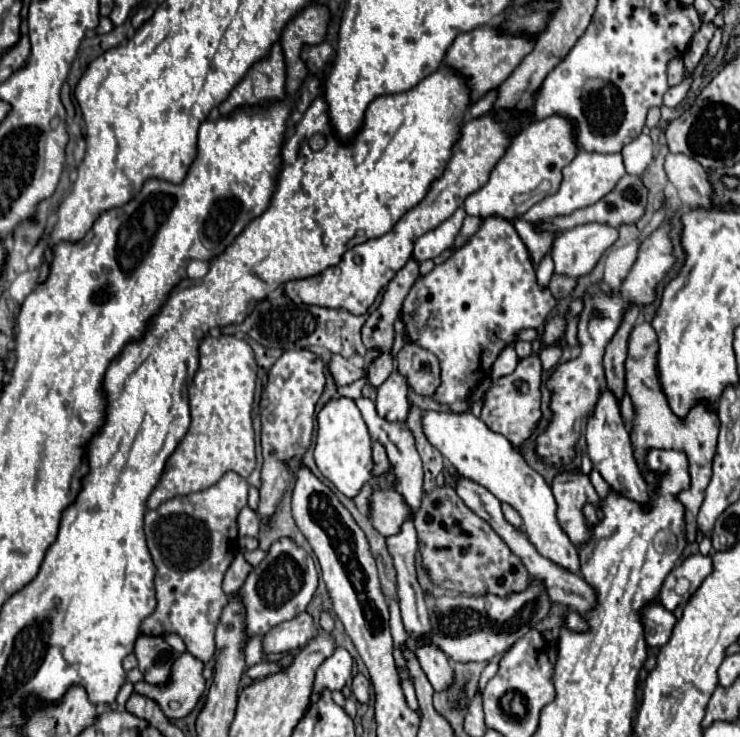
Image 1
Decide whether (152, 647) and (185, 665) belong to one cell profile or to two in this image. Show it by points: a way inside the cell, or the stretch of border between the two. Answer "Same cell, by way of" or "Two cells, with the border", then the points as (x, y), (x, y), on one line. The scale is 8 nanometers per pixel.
Two cells, with the border (144, 680), (151, 685), (166, 683), (167, 679), (171, 676), (173, 665), (180, 657), (180, 654)

